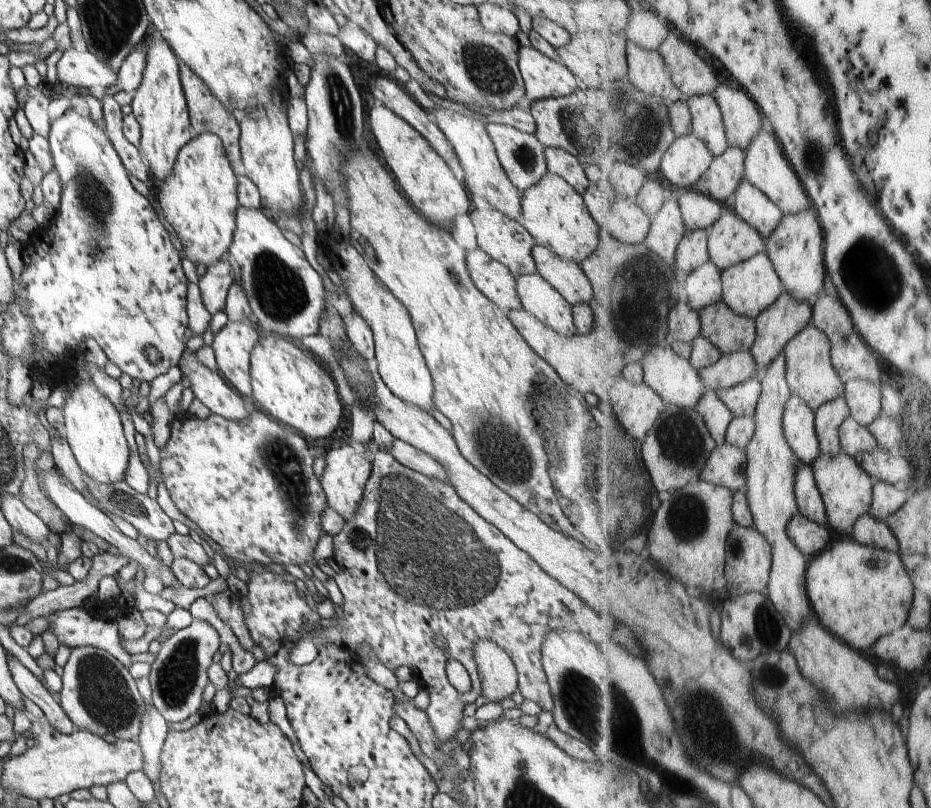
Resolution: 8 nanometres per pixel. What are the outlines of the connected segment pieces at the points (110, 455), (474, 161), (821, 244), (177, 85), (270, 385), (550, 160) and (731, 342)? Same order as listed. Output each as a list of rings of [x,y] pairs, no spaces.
[[[92,380],[75,383],[66,394],[64,424],[66,439],[74,452],[84,476],[96,484],[114,484],[126,478],[129,449],[123,432],[123,424],[116,406],[94,386]]]
[[[439,106],[428,111],[436,114],[438,121],[436,124],[444,133],[446,140],[450,142],[459,159],[464,173],[464,182],[468,186],[467,190],[472,194],[484,196],[495,210],[517,221],[522,216],[521,196],[518,194],[518,190],[514,188],[514,184],[510,184],[510,180],[508,180],[500,160],[498,160],[494,144],[488,136],[484,122]]]
[[[816,209],[786,214],[786,219],[782,220],[778,231],[774,232],[768,242],[768,252],[776,264],[778,273],[785,281],[787,292],[792,292],[802,302],[810,302],[816,294],[824,294],[826,276],[829,275],[827,234]]]
[[[148,33],[146,41],[146,68],[142,82],[133,94],[132,114],[140,126],[139,151],[148,165],[151,179],[159,180],[159,186],[170,178],[180,150],[194,138],[188,108],[180,80],[180,60],[172,52],[162,34]]]
[[[261,333],[258,344],[252,350],[250,377],[253,404],[255,405],[259,401],[262,410],[266,410],[268,416],[280,424],[292,428],[306,440],[307,438],[308,440],[326,438],[338,428],[344,408],[338,394],[337,384],[325,364],[299,343],[278,335]]]
[[[548,147],[545,150],[545,160],[550,173],[564,178],[578,194],[586,192],[590,183],[584,172],[584,166],[576,157],[560,148]]]
[[[726,301],[712,304],[701,312],[704,332],[723,352],[752,351],[760,336],[756,317],[733,310]]]

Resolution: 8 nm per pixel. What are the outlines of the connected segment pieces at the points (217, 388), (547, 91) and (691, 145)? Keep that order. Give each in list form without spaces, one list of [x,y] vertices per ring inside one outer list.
[[[184,354],[179,361],[182,375],[188,378],[190,389],[212,414],[218,414],[230,422],[246,420],[252,405],[235,391],[217,370],[206,368],[196,354]]]
[[[525,41],[519,47],[519,69],[525,80],[525,105],[550,97],[565,97],[581,85],[565,64]]]
[[[691,134],[680,137],[670,148],[661,171],[676,191],[690,190],[713,168],[717,158],[702,138]]]

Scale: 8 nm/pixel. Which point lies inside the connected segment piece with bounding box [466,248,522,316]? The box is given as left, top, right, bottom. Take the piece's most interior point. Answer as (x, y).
(496, 282)

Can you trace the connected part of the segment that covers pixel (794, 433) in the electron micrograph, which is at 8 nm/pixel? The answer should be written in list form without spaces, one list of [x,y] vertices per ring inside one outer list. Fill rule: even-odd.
[[[795,395],[786,408],[785,426],[800,464],[814,466],[823,454],[817,426],[817,410],[802,396]]]

